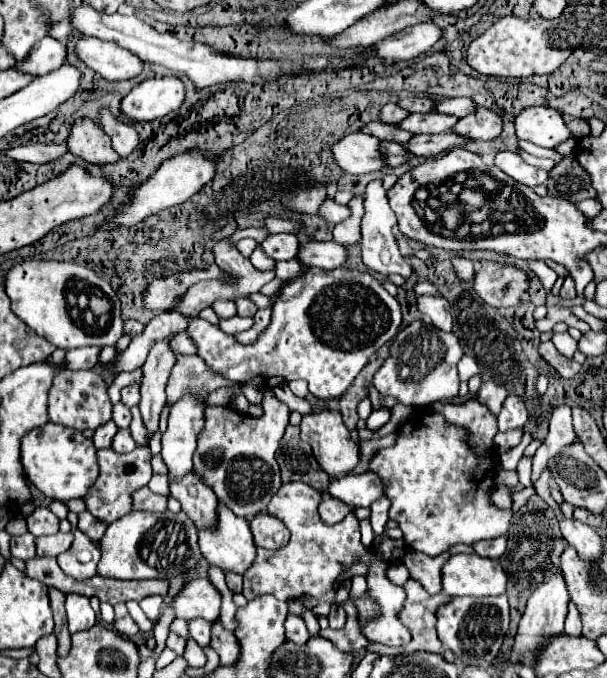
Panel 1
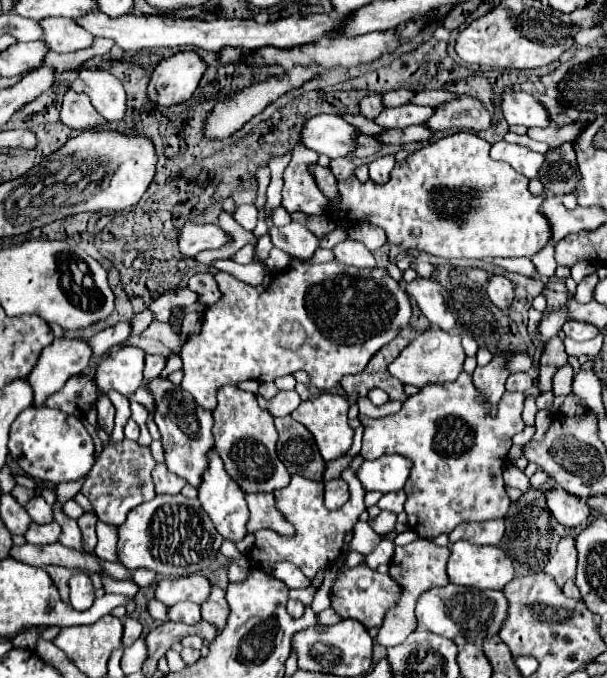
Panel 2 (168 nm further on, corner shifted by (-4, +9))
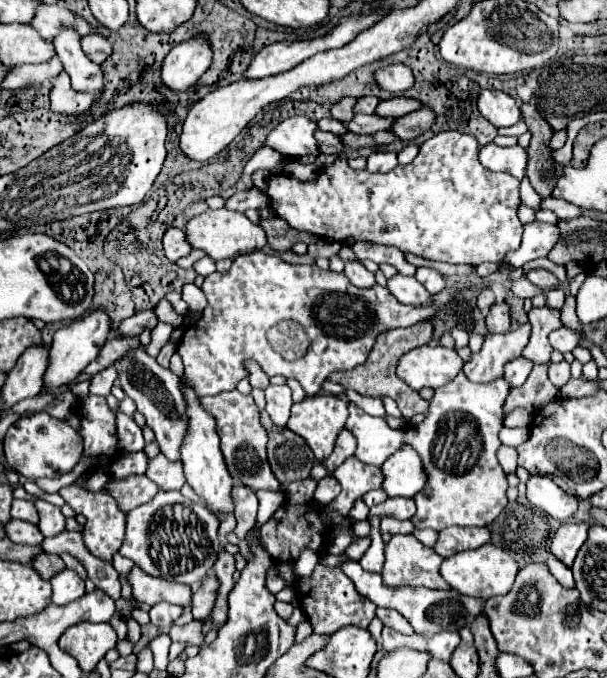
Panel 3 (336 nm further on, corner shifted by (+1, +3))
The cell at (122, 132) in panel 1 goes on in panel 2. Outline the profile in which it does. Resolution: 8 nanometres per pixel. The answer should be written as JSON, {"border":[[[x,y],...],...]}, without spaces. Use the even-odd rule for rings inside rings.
{"border":[[[81,66],[79,78],[85,82],[85,94],[107,122],[121,122],[125,118],[125,90],[121,82],[105,68]]]}

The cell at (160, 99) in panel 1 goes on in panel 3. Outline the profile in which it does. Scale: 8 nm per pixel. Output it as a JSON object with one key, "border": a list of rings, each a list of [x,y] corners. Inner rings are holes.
{"border":[[[196,36],[192,40],[180,42],[164,58],[160,76],[166,88],[176,92],[186,92],[198,78],[208,70],[212,62],[212,50],[206,36]]]}

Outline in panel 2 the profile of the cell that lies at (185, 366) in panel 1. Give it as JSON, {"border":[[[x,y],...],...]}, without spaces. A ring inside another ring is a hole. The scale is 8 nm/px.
{"border":[[[153,322],[139,336],[131,336],[129,340],[121,342],[119,346],[137,346],[137,348],[145,350],[147,354],[161,354],[161,356],[169,358],[173,352],[181,352],[183,342],[185,340],[171,330],[169,322]]]}

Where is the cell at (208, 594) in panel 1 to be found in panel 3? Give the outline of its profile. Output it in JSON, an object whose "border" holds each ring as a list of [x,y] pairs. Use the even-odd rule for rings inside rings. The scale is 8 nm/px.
{"border":[[[136,566],[132,568],[128,580],[132,584],[132,594],[138,602],[146,602],[150,606],[154,606],[158,602],[170,602],[170,604],[178,604],[182,608],[192,604],[192,590],[188,584],[154,578]]]}

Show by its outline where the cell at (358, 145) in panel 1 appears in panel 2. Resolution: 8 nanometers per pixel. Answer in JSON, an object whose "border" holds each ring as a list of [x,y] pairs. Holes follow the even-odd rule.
{"border":[[[319,114],[303,124],[301,144],[315,150],[317,154],[325,154],[329,158],[341,158],[351,156],[357,134],[359,130],[341,120],[341,116]]]}

